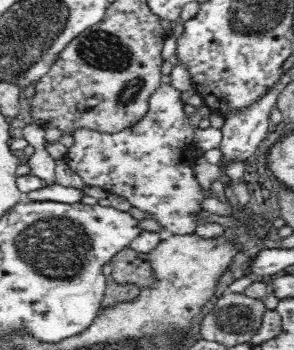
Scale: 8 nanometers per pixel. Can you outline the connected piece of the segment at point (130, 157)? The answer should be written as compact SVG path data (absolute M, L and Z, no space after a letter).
M170 84L161 85L146 101L147 112L120 131L100 133L87 127L77 127L71 131L73 146L67 149L67 154L61 160L71 172L75 172L81 178L83 185L101 188L105 193L128 200L131 207L149 213L159 226L173 235L191 235L202 224L195 212L201 210L199 202L204 199L193 171L192 164L197 158L193 156L191 147L194 146L194 130L202 116L210 114L212 109L202 105L189 123L183 114L184 103L180 99L180 92L173 89Z

